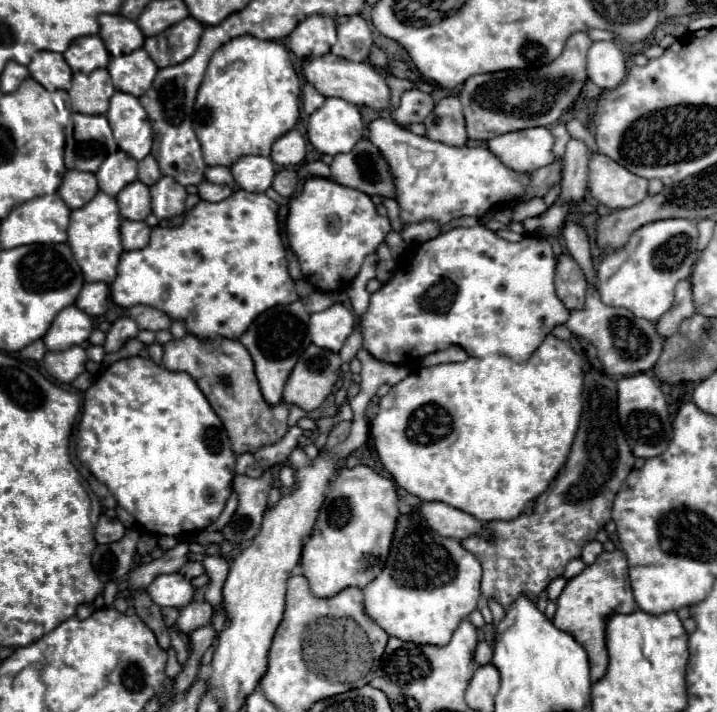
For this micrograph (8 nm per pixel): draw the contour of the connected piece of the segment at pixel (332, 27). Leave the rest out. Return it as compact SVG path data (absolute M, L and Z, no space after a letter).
M326 14L308 16L290 34L290 50L298 58L318 58L330 52L336 40L336 20Z

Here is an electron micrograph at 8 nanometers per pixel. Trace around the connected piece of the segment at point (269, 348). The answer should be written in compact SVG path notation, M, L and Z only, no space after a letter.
M296 300L292 304L284 304L284 306L274 306L266 312L262 312L240 338L240 342L244 344L244 348L250 352L252 360L254 360L260 390L268 404L278 404L282 400L282 390L288 380L288 374L292 372L294 364L302 356L306 344L310 344L308 332L300 332L302 320L310 320L310 314L306 312L306 308L300 300Z

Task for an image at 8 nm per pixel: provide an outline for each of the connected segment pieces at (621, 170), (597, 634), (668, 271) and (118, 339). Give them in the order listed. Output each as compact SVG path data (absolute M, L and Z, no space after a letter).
M594 152L588 164L588 190L596 202L620 210L642 202L648 194L648 182L606 154Z
M622 550L602 552L594 564L586 566L578 576L568 580L562 594L558 596L554 626L562 632L570 632L574 640L582 644L590 660L592 682L598 682L604 676L608 666L608 652L606 652L606 640L604 640L606 620L616 612L620 614L634 612L634 608L636 608L636 602L634 602L632 586L628 578L628 562Z
M672 218L644 224L638 228L628 244L604 256L598 266L598 292L604 304L630 310L634 316L656 322L670 310L674 300L674 288L680 280L688 278L698 258L696 250L696 222Z
M118 318L114 324L112 324L112 328L108 330L108 334L106 334L106 344L104 344L104 350L106 352L118 352L128 340L132 340L132 338L136 338L136 334L138 334L140 330L138 330L138 326L136 326L136 322L132 320L132 318Z

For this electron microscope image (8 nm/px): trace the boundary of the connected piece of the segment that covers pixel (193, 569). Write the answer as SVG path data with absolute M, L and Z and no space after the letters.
M186 562L178 572L180 572L184 578L192 580L192 578L204 574L204 566L202 566L202 562Z

